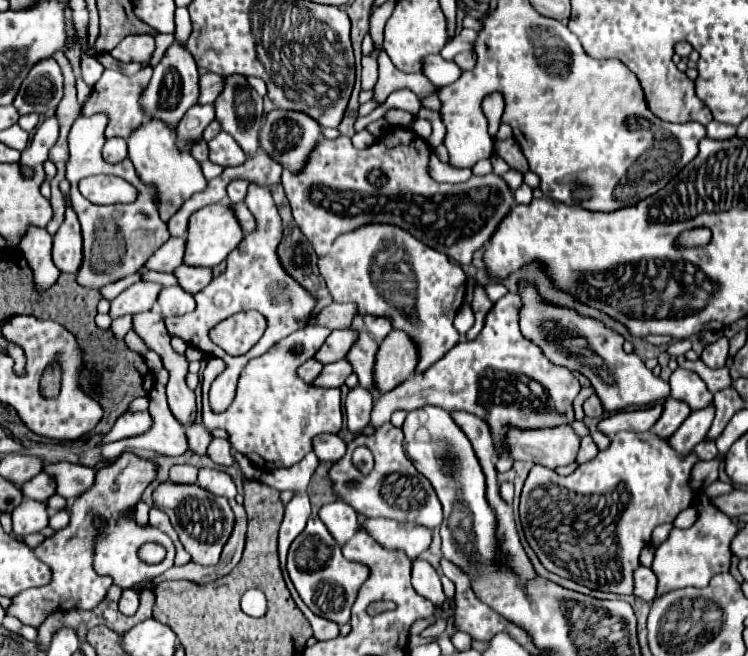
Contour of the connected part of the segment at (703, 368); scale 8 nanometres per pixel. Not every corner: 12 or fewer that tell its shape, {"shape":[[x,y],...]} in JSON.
{"shape":[[678,356],[680,368],[696,372],[710,392],[732,384],[726,366],[712,370],[702,360]]}

